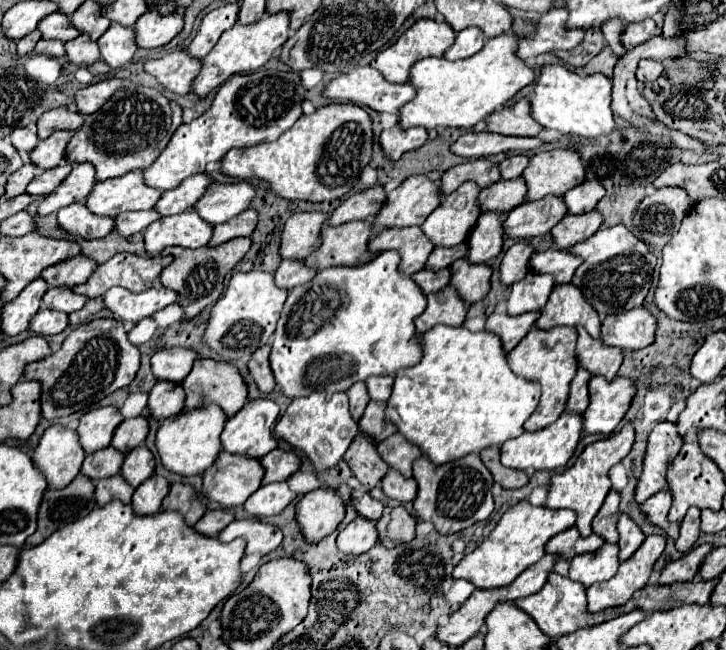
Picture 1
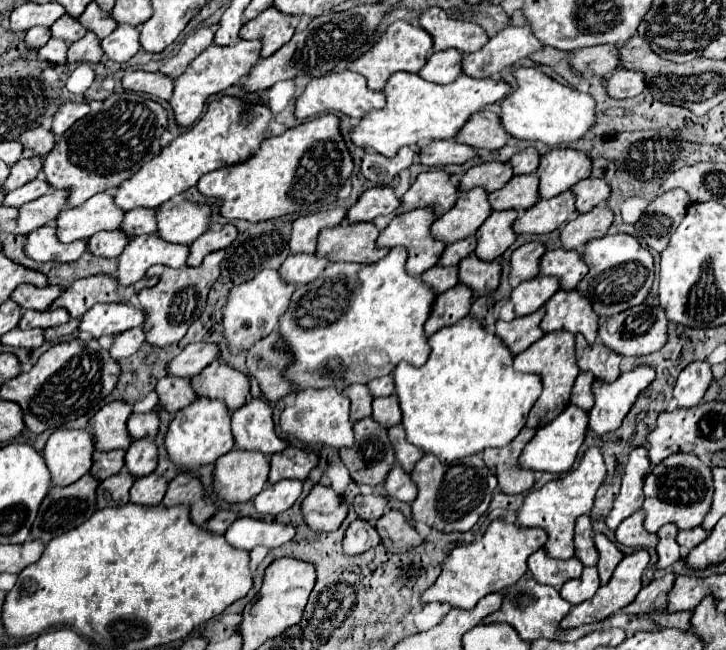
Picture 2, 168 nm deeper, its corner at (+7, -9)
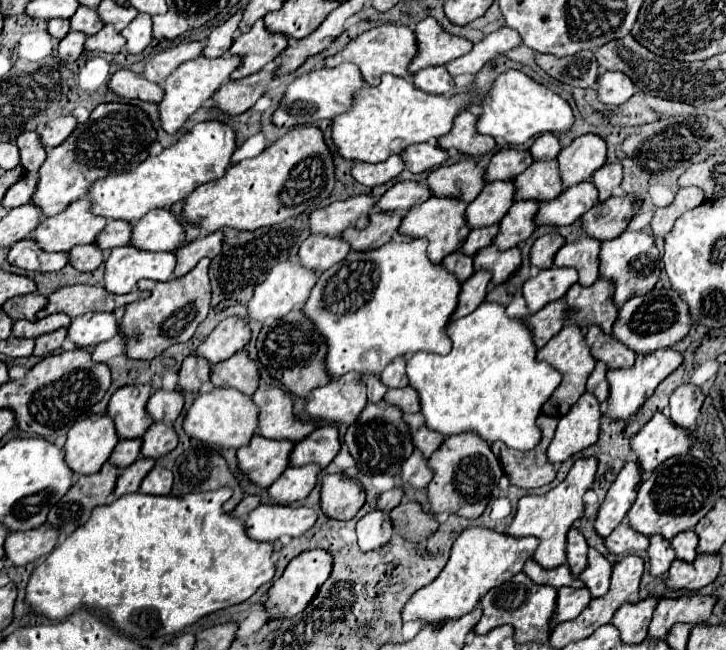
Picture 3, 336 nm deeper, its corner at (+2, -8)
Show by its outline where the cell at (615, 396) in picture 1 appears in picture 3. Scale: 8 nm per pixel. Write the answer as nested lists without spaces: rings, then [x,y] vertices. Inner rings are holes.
[[[660,348],[652,354],[640,354],[636,358],[636,364],[632,368],[622,368],[622,370],[608,370],[608,382],[610,382],[610,398],[608,398],[608,410],[606,414],[610,418],[622,420],[632,416],[644,402],[646,398],[650,398],[654,394],[654,390],[658,388],[658,384],[670,374],[674,372],[680,364],[682,364],[682,356],[676,354],[674,348]]]

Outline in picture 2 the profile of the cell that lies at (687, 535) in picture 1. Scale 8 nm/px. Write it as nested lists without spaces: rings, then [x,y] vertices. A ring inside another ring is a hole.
[[[666,524],[657,532],[659,537],[657,567],[659,569],[665,569],[665,567],[669,567],[669,565],[673,565],[675,561],[681,559],[681,547],[676,541],[677,533],[678,528],[674,524]]]

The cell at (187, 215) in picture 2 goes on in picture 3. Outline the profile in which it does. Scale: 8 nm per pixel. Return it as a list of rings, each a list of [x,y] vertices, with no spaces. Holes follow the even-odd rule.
[[[170,210],[148,212],[132,222],[130,244],[146,252],[170,252],[184,240],[184,228]]]

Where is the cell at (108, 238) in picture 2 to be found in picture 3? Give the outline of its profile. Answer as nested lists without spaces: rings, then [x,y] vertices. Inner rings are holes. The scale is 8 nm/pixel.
[[[88,244],[88,246],[72,248],[68,252],[68,260],[70,260],[70,266],[74,266],[76,270],[92,272],[92,270],[96,270],[102,264],[104,254],[94,244]]]

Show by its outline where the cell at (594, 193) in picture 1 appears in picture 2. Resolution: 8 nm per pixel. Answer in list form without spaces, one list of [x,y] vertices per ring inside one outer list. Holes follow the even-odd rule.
[[[583,179],[579,181],[573,189],[575,193],[575,207],[577,207],[577,213],[583,215],[583,213],[589,213],[593,207],[601,205],[607,197],[609,197],[609,185],[603,181],[603,179]]]

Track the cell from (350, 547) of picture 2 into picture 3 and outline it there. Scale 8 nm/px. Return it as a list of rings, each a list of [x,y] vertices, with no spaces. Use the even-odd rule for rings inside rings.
[[[372,510],[358,520],[356,534],[358,534],[360,550],[370,552],[370,550],[382,548],[392,538],[392,520],[388,514],[380,510]]]

